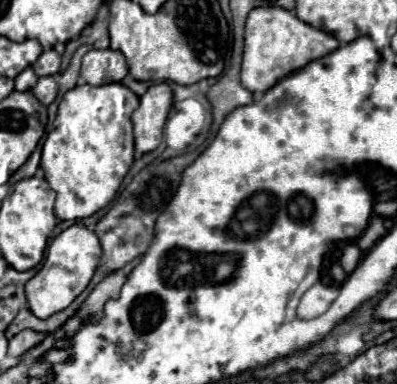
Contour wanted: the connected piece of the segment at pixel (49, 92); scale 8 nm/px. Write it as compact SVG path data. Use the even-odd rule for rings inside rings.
M43 76L39 78L39 82L33 88L33 94L37 96L37 100L45 106L49 106L55 98L57 98L57 82L53 76Z

